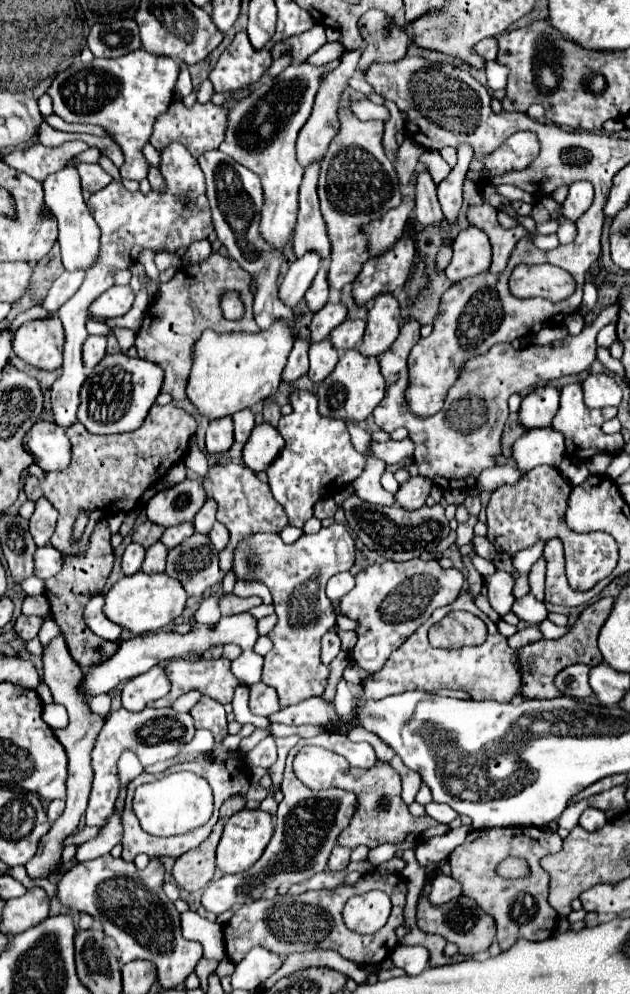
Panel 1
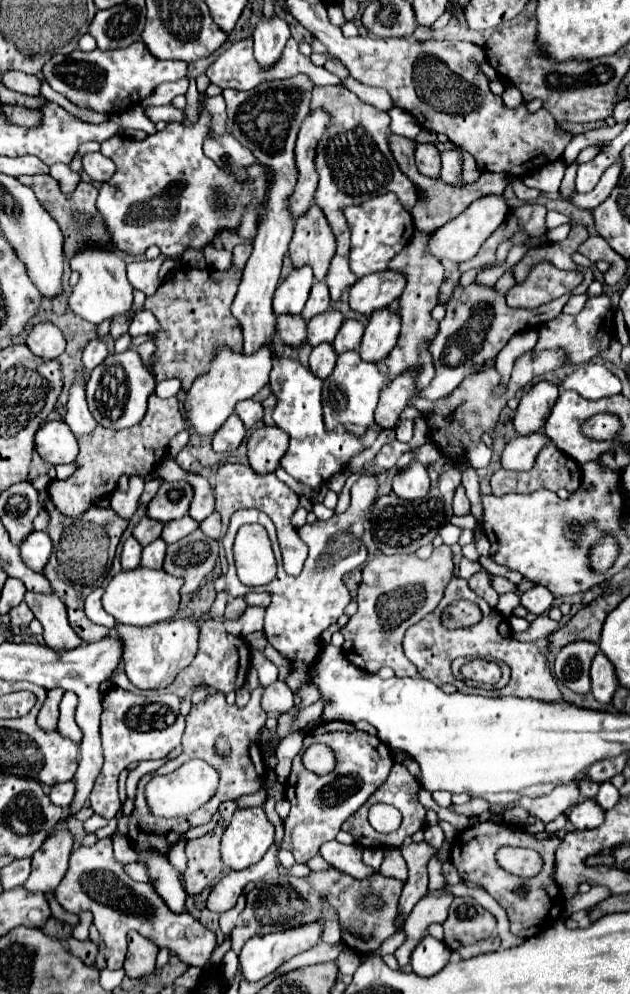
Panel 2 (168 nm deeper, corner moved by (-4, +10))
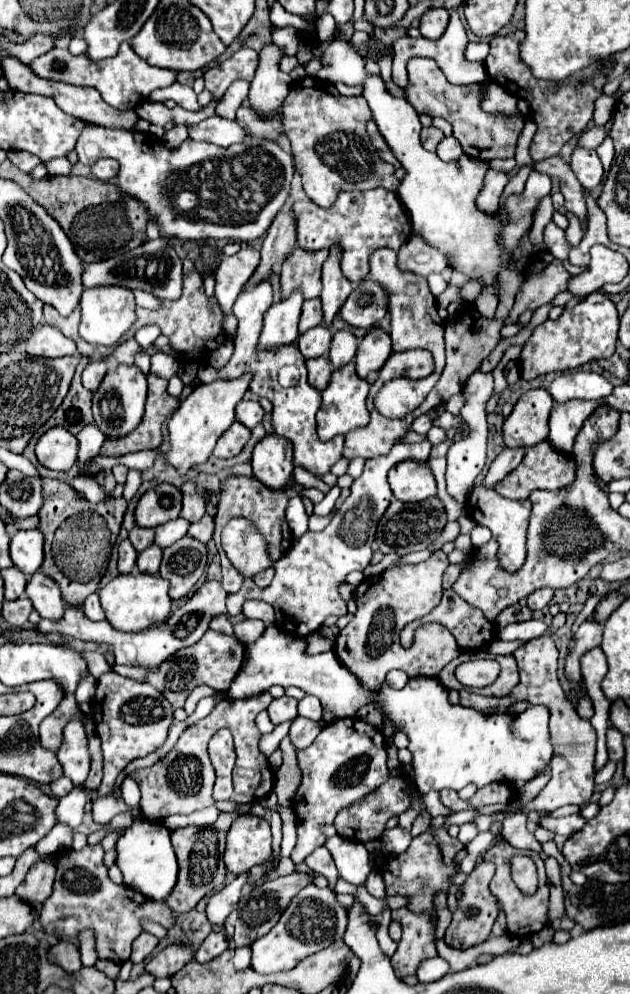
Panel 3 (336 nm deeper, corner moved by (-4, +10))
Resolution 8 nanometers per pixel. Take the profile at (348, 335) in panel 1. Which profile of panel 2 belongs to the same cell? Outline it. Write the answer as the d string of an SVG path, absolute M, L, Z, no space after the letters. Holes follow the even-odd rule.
M345 320L333 340L335 352L343 354L349 350L359 350L361 336L363 336L363 326L357 320Z

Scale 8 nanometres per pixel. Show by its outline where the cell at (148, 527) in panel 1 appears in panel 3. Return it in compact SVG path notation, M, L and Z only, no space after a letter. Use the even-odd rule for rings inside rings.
M135 526L135 528L129 532L129 540L133 542L133 546L135 546L137 552L143 552L147 546L153 544L153 540L155 540L155 530L153 530L153 528Z

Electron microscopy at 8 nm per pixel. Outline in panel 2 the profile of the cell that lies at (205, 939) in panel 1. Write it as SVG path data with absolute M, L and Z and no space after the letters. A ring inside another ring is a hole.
M151 854L143 862L145 862L145 868L149 872L149 878L153 880L155 892L159 892L163 902L173 912L183 912L185 890L183 890L183 884L181 884L179 870L163 854Z

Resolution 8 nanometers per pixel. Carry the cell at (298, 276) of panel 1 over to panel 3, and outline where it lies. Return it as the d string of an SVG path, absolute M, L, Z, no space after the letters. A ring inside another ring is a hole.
M295 290L289 298L273 304L263 318L263 330L259 338L259 348L277 348L281 344L291 344L299 336L297 324L303 306L303 292Z

